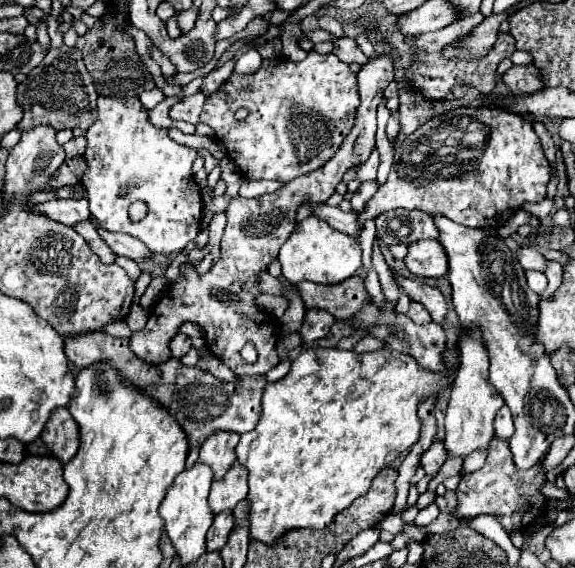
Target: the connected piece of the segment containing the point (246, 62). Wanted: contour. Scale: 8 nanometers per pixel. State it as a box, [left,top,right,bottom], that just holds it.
[236,51,262,75]

